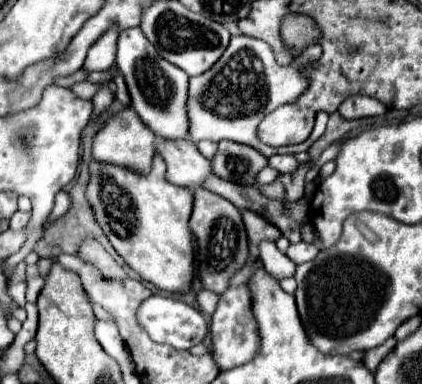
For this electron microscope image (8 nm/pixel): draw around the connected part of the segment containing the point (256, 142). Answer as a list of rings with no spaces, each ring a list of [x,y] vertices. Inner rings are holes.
[[[242,34],[232,36],[230,46],[222,54],[222,58],[208,72],[190,78],[188,116],[190,116],[192,142],[232,140],[232,142],[248,144],[260,150],[264,156],[296,154],[296,152],[308,150],[312,142],[316,142],[325,132],[329,118],[325,112],[318,113],[310,138],[302,144],[282,146],[282,148],[266,146],[258,138],[256,130],[266,114],[270,114],[274,108],[278,108],[284,102],[294,102],[300,94],[304,94],[306,86],[310,86],[310,78],[302,72],[302,68],[304,64],[314,64],[320,58],[320,54],[322,54],[322,48],[318,44],[310,44],[308,48],[304,48],[304,52],[294,62],[280,66],[274,58],[274,52],[264,40],[242,36]]]

